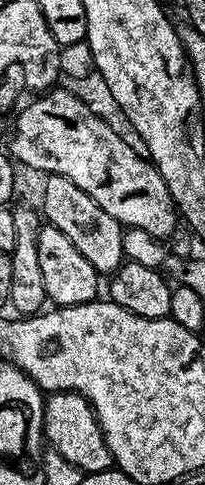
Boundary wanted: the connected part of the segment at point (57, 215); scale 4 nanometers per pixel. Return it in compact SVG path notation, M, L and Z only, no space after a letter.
M51 174L45 181L42 186L42 206L40 205L45 221L60 228L60 232L64 232L64 236L72 240L76 252L80 252L80 256L84 256L84 260L92 264L99 276L112 276L122 267L124 255L127 253L122 239L123 226L112 220L112 216L108 216L108 212L104 212L104 208L100 208L100 204L96 204L86 192L76 188L72 180L59 174Z

